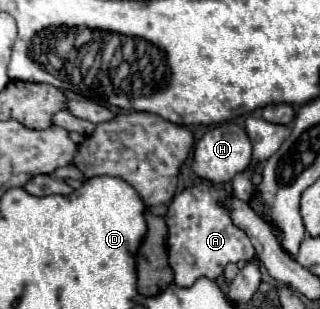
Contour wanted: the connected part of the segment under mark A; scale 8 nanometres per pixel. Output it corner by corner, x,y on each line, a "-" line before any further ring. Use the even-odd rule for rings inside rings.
205,183
193,185
183,193
175,195
169,211
167,211
167,227
169,227
169,265
175,273
175,285
191,287
197,279
219,279
227,263
251,261
255,257
255,249
249,243
247,235
233,225
227,209
219,205
229,193
213,189

